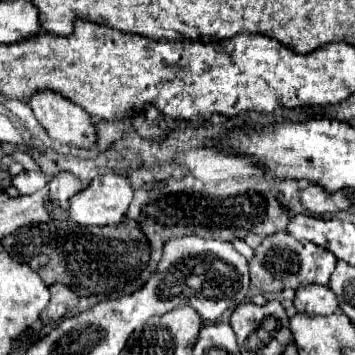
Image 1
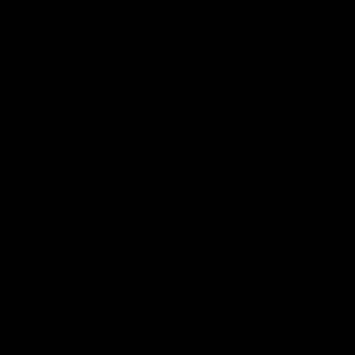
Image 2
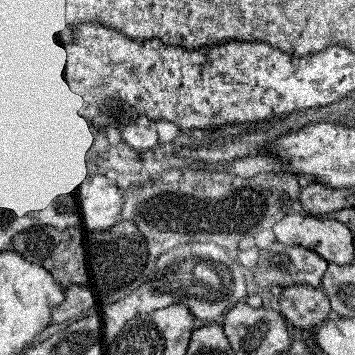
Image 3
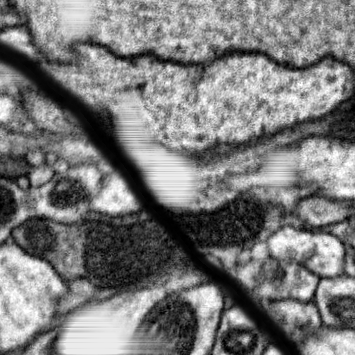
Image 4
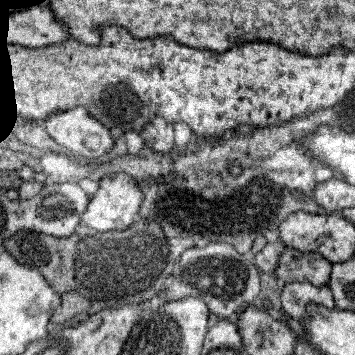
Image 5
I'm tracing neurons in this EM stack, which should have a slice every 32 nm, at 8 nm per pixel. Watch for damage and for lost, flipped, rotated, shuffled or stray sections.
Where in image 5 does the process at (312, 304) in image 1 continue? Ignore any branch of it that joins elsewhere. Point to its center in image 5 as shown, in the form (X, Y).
(296, 296)

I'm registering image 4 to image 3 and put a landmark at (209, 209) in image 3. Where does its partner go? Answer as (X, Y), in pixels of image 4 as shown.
(206, 220)

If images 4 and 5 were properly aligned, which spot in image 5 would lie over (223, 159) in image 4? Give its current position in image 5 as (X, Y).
(241, 140)

